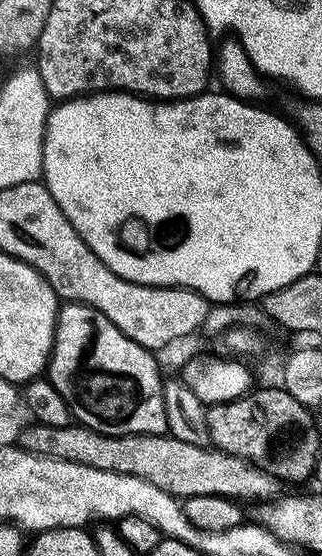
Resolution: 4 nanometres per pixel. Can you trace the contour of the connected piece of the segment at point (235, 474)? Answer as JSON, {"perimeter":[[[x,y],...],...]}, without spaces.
{"perimeter":[[[28,424],[20,432],[18,445],[22,450],[45,454],[47,458],[61,458],[67,462],[86,464],[90,468],[102,468],[106,472],[138,476],[181,500],[207,494],[233,500],[271,500],[282,489],[280,479],[270,477],[262,468],[250,464],[245,458],[227,454],[211,445],[186,444],[186,440],[173,438],[169,433],[103,434],[79,424],[62,428]]]}

